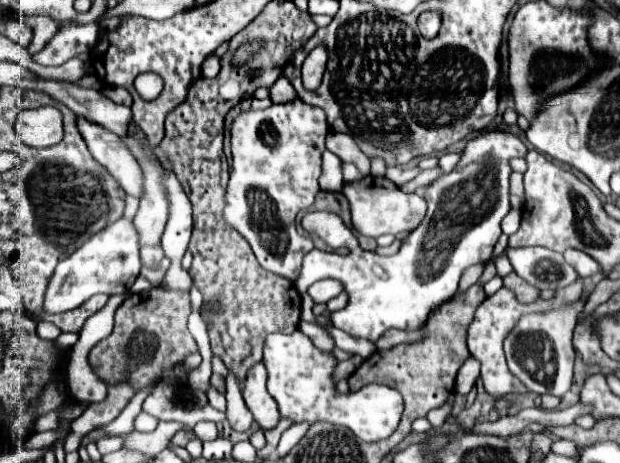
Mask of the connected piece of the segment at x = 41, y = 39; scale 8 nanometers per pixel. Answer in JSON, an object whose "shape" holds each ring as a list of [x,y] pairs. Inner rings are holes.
{"shape":[[[19,16],[19,20],[27,26],[29,26],[29,22],[35,22],[33,24],[33,38],[27,48],[31,54],[37,54],[51,40],[51,36],[59,30],[59,26],[49,16]]]}

